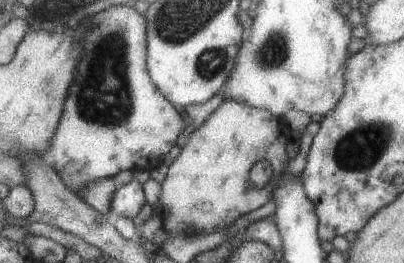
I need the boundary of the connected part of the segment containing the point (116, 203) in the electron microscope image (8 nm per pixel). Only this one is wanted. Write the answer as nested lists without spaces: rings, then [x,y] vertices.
[[[135,180],[116,190],[111,199],[111,217],[135,218],[145,206],[146,194],[143,185]]]

